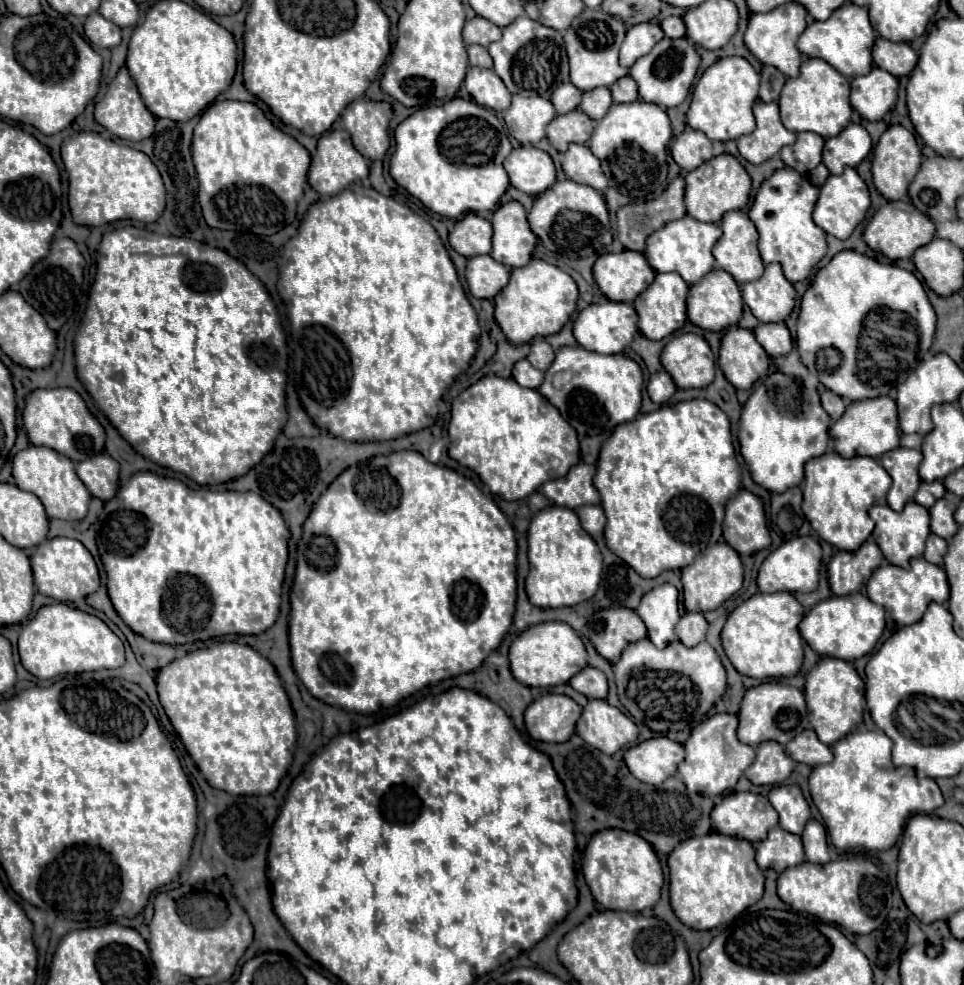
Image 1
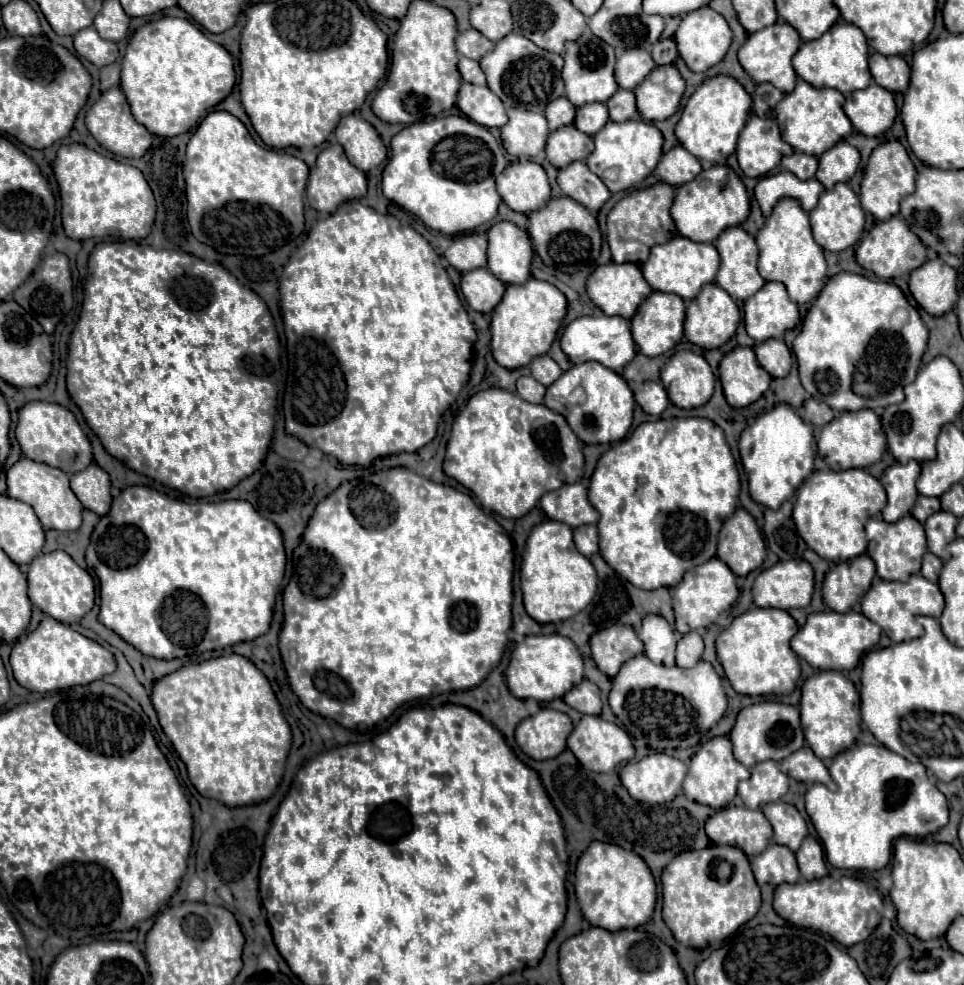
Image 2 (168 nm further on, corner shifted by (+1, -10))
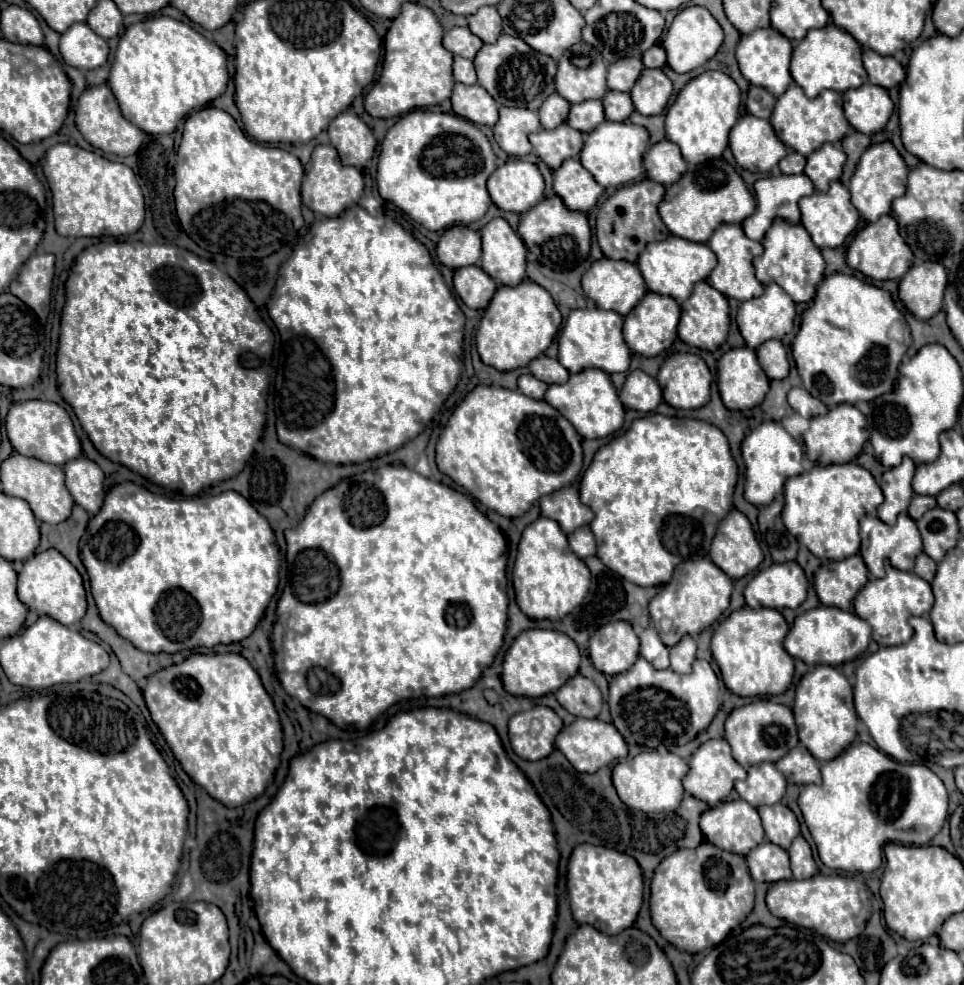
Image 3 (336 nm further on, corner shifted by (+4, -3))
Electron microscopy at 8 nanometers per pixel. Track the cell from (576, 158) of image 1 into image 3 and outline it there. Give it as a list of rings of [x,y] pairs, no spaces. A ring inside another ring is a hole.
[[[566,159],[554,171],[554,191],[558,197],[562,197],[566,209],[588,213],[604,189],[594,181],[594,177],[582,167],[578,159]]]

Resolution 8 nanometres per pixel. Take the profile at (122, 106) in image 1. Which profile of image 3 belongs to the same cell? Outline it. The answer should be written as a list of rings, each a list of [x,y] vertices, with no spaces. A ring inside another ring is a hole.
[[[96,85],[88,87],[82,97],[78,99],[76,107],[76,127],[82,133],[82,137],[96,149],[102,149],[104,153],[116,155],[116,157],[128,157],[134,155],[144,139],[144,131],[140,131],[136,125],[126,121],[118,109],[116,97],[112,95],[108,85]]]

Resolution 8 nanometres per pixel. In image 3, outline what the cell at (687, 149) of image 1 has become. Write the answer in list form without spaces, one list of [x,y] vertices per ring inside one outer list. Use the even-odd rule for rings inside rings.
[[[662,139],[644,153],[644,169],[652,181],[660,185],[672,185],[684,175],[686,163],[678,145]]]

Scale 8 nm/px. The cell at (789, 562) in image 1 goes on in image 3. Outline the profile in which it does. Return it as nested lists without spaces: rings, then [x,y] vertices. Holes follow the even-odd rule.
[[[796,561],[774,563],[746,585],[744,599],[752,609],[796,609],[806,599],[806,587],[804,571]]]

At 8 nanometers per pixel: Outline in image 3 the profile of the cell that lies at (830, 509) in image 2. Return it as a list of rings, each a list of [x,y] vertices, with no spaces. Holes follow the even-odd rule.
[[[846,463],[846,465],[816,465],[808,473],[802,473],[798,477],[790,477],[784,485],[784,509],[782,509],[782,521],[794,537],[798,537],[798,543],[810,549],[812,555],[818,559],[846,559],[858,553],[860,549],[860,531],[858,531],[858,521],[862,515],[876,515],[876,507],[884,501],[884,495],[864,467],[856,463]]]

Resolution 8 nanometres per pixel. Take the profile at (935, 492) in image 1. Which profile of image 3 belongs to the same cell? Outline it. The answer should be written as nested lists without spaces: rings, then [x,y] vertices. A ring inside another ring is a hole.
[[[914,495],[912,501],[910,501],[910,507],[908,507],[908,515],[918,521],[928,509],[934,509],[936,507],[936,499],[934,497],[928,497],[928,495]]]

